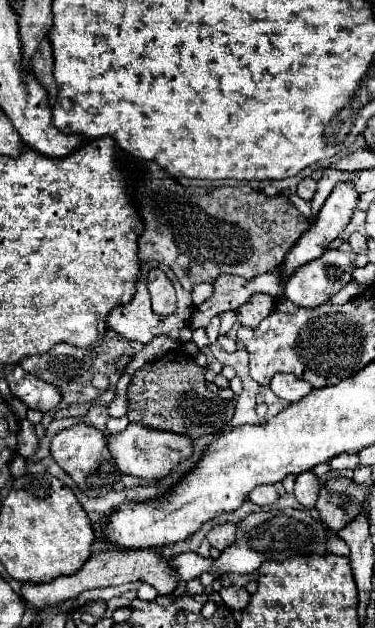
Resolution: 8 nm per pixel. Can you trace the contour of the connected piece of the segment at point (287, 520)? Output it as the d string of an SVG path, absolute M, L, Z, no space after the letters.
M304 509L260 511L260 513L250 513L238 525L234 545L230 545L218 559L202 559L196 553L180 553L172 559L172 563L176 567L180 581L190 581L194 577L200 577L206 571L244 575L244 573L256 571L264 561L286 561L294 555L328 555L326 539L328 539L326 525Z

